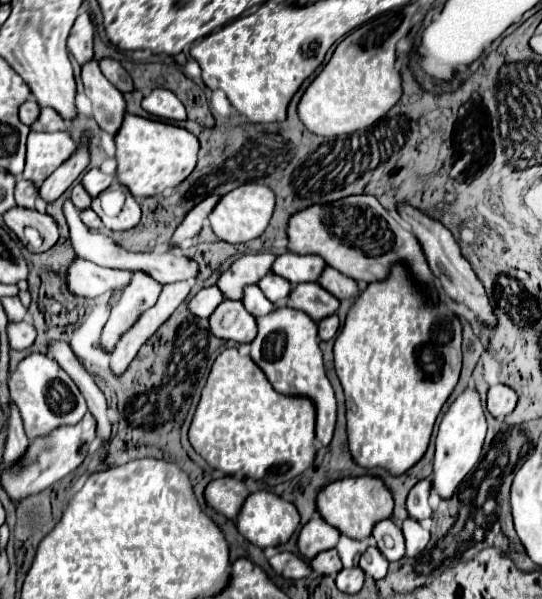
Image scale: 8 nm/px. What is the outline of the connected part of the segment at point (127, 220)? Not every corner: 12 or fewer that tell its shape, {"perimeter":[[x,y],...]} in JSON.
{"perimeter":[[129,193],[119,215],[109,217],[99,197],[91,209],[111,231],[125,231],[139,223],[141,209]]}

